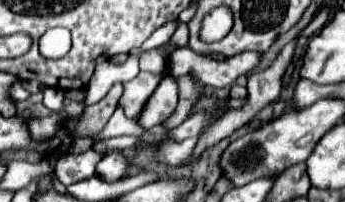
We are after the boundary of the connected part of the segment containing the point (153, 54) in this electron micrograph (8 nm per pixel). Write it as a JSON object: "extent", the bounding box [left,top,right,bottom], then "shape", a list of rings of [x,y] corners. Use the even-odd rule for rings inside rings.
{"extent":[140,49,168,73],"shape":[[[152,49],[140,55],[140,69],[142,71],[152,71],[158,73],[158,69],[162,69],[162,59],[168,61],[168,53],[164,49]]]}

